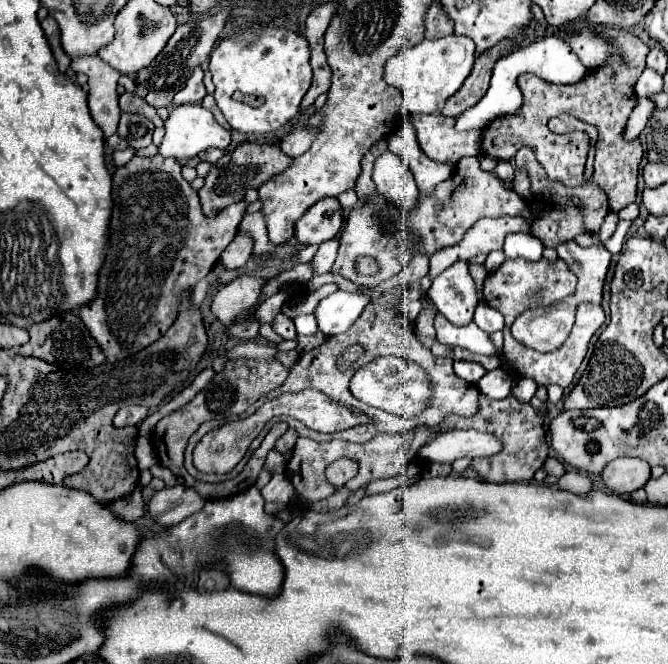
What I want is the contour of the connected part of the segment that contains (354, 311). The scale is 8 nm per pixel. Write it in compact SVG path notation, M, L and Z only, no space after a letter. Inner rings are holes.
M338 290L332 296L320 300L320 304L316 306L314 314L318 320L318 328L326 336L342 334L354 324L354 320L358 320L366 304L370 304L370 298L366 294Z

